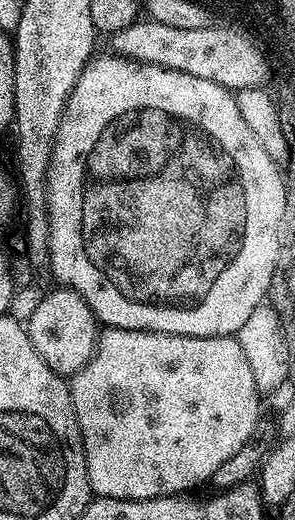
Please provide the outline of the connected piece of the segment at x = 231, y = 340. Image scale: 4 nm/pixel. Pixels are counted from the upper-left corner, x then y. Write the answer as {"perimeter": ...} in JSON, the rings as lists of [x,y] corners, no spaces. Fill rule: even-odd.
{"perimeter":[[[106,327],[98,335],[97,346],[90,358],[71,378],[69,393],[73,399],[73,409],[79,422],[81,441],[85,447],[85,465],[89,475],[89,486],[94,497],[106,496],[120,500],[146,500],[156,496],[176,496],[188,493],[196,484],[208,481],[219,466],[223,466],[237,450],[251,439],[257,423],[262,419],[262,393],[255,386],[255,377],[251,374],[251,365],[243,355],[243,346],[239,346],[236,335],[232,336],[180,336],[166,332],[140,332]]]}

